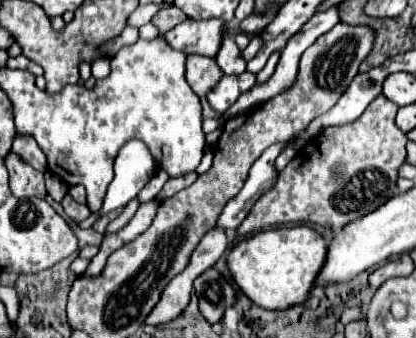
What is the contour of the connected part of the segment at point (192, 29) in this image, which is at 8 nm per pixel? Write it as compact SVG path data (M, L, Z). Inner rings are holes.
M213 18L209 22L185 20L179 26L165 32L163 36L171 48L181 50L185 54L215 56L221 46L221 34L223 34L223 22Z

